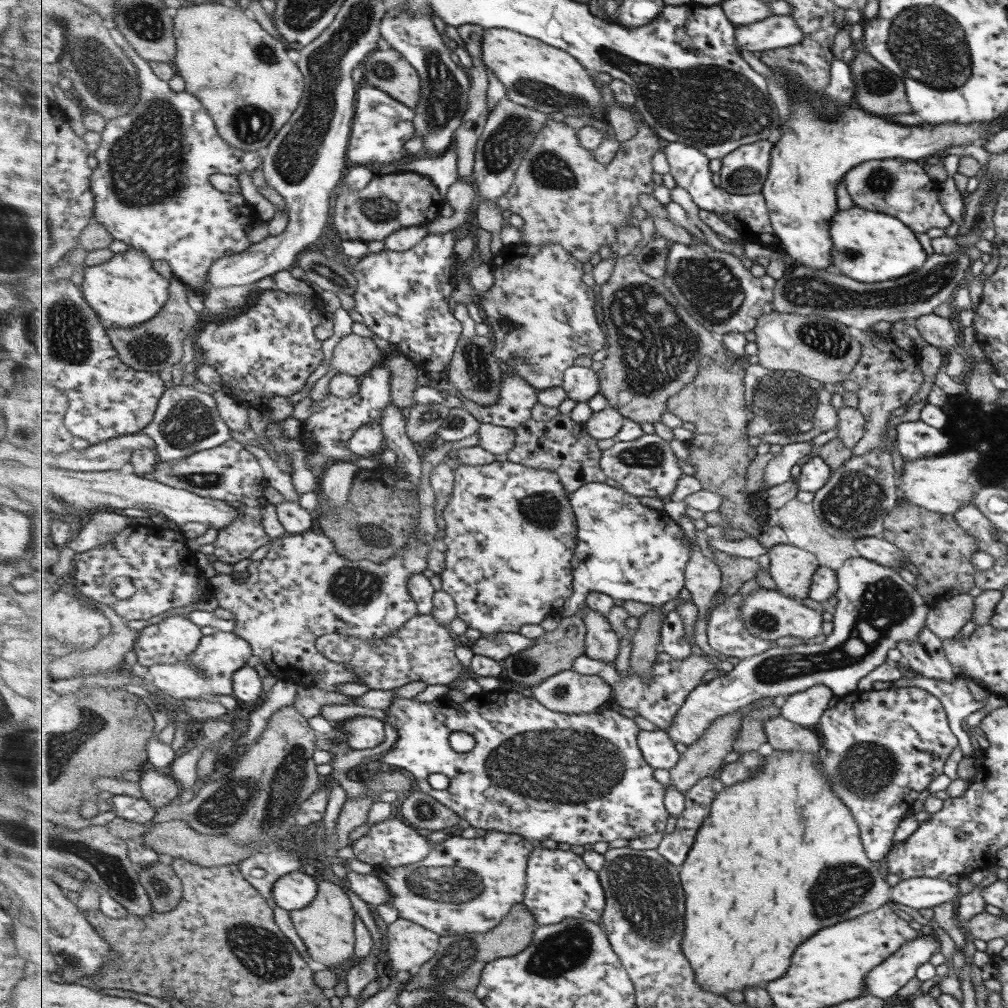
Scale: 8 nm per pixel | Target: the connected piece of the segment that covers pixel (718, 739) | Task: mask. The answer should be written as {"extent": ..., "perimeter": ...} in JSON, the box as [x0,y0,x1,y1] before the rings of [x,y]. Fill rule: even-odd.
{"extent":[669,697,780,794],"perimeter":[[[765,697],[756,700],[754,703],[748,704],[746,707],[737,709],[735,712],[722,716],[709,725],[707,732],[705,732],[702,738],[699,738],[697,742],[691,744],[686,751],[681,754],[679,762],[669,770],[671,776],[671,782],[681,792],[686,794],[691,787],[694,787],[700,780],[707,777],[718,776],[719,772],[724,767],[725,756],[729,752],[734,750],[734,744],[739,740],[741,724],[746,714],[749,714],[752,710],[757,710],[760,706],[765,704],[774,704],[779,701],[780,698]]]}

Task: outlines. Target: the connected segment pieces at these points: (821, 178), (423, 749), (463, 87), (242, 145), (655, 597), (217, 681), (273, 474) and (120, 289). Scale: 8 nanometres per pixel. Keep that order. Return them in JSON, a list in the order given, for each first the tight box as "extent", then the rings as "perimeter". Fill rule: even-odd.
[{"extent":[762,77,988,273],"perimeter":[[[783,77],[783,87],[789,96],[789,118],[784,125],[775,130],[775,146],[772,152],[769,174],[762,193],[766,196],[769,227],[781,240],[782,247],[787,249],[787,255],[801,266],[813,269],[823,269],[833,273],[840,273],[835,269],[834,262],[829,257],[831,239],[829,238],[829,221],[835,214],[835,184],[848,169],[868,160],[903,159],[905,161],[923,161],[929,156],[943,157],[945,148],[949,146],[969,146],[972,142],[984,140],[987,135],[988,122],[973,124],[923,124],[923,126],[899,125],[887,118],[873,114],[865,114],[861,108],[851,107],[841,113],[825,113],[816,104],[814,95],[802,92],[798,85],[790,84]]]},{"extent":[382,690,670,846],"perimeter":[[[512,690],[502,691],[482,691],[480,694],[469,698],[464,703],[455,703],[450,701],[446,696],[433,702],[418,702],[413,699],[398,698],[386,710],[387,722],[392,722],[398,730],[399,740],[396,740],[392,749],[384,756],[382,762],[390,764],[391,769],[402,770],[408,773],[416,782],[416,789],[423,791],[425,794],[436,798],[445,806],[451,807],[459,816],[464,818],[471,827],[482,828],[486,831],[506,832],[507,834],[516,834],[524,836],[535,843],[541,840],[554,840],[556,843],[565,842],[573,846],[585,846],[585,844],[595,844],[595,842],[613,842],[619,838],[625,840],[635,840],[657,833],[663,833],[667,828],[670,812],[666,807],[666,786],[659,780],[655,780],[655,770],[646,761],[646,757],[638,744],[638,736],[641,728],[634,718],[628,718],[619,714],[619,711],[612,710],[608,707],[595,713],[571,714],[555,712],[546,705],[541,704],[535,697],[525,696],[521,692]],[[453,732],[467,732],[474,738],[476,745],[466,753],[455,752],[451,748],[449,736]],[[431,774],[444,774],[448,777],[449,786],[443,790],[435,790],[429,784]]]},{"extent":[381,11,470,157],"perimeter":[[[393,11],[386,14],[381,32],[386,46],[399,51],[415,69],[422,80],[422,98],[415,111],[415,136],[424,138],[422,151],[418,156],[433,157],[445,153],[454,144],[458,130],[463,126],[463,116],[470,106],[470,76],[451,60],[451,52],[443,42],[441,32],[427,14],[409,14]]]},{"extent":[173,1,306,152],"perimeter":[[[206,1],[179,8],[173,16],[179,38],[179,56],[173,65],[185,78],[186,91],[203,100],[203,106],[215,116],[223,140],[235,148],[257,152],[269,146],[306,92],[306,79],[293,52],[234,3]]]},{"extent":[561,483,692,617],"perimeter":[[[590,483],[582,488],[579,488],[577,491],[569,494],[570,504],[573,506],[575,511],[577,521],[578,521],[578,547],[576,548],[574,554],[574,596],[571,596],[570,601],[566,604],[561,616],[569,617],[579,613],[581,606],[587,604],[588,597],[591,595],[591,592],[603,592],[608,596],[611,596],[613,599],[618,599],[620,601],[626,602],[627,600],[635,600],[639,603],[651,604],[654,607],[661,607],[666,602],[669,603],[670,600],[676,600],[677,596],[681,594],[681,590],[686,588],[686,566],[690,562],[692,545],[690,541],[685,537],[686,533],[683,532],[682,526],[674,520],[667,511],[654,510],[653,508],[647,508],[645,504],[641,504],[639,497],[625,492],[622,488],[613,488],[609,484],[599,483]]]},{"extent":[148,631,254,700],"perimeter":[[[216,631],[205,635],[188,660],[177,664],[156,664],[148,668],[151,683],[159,687],[157,696],[168,699],[216,700],[218,694],[234,694],[234,675],[247,666],[254,649],[242,636],[233,631]]]},{"extent":[243,444,300,502],"perimeter":[[[243,444],[243,446],[259,460],[259,464],[261,464],[261,468],[265,472],[265,480],[267,480],[268,485],[281,494],[284,501],[298,502],[300,495],[295,492],[292,477],[281,472],[265,450],[249,444]]]},{"extent":[81,247,170,328],"perimeter":[[[130,247],[127,252],[115,253],[98,266],[87,267],[81,284],[87,302],[99,313],[103,323],[119,328],[137,327],[161,314],[170,299],[170,279],[159,274],[144,250]]]}]

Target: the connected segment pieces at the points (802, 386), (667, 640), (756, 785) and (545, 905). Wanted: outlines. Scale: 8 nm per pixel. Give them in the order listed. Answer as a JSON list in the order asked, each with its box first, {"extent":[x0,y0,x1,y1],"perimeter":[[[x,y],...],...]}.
[{"extent":[746,363,838,444],"perimeter":[[[761,363],[747,365],[746,369],[746,399],[749,408],[755,413],[754,419],[748,424],[750,436],[757,436],[761,442],[767,444],[786,444],[811,441],[821,432],[831,430],[838,424],[835,408],[829,404],[829,390],[825,392],[819,381],[809,377],[801,376],[797,371],[772,371]]]},{"extent":[662,610,693,660],"perimeter":[[[677,610],[667,614],[664,620],[662,626],[662,648],[667,654],[677,660],[687,659],[693,655],[684,618]]]},{"extent":[680,751,890,996],"perimeter":[[[774,751],[764,762],[758,775],[750,779],[728,786],[715,797],[711,812],[705,818],[695,844],[689,851],[686,861],[681,866],[680,876],[684,891],[687,892],[687,930],[683,938],[683,950],[691,960],[697,982],[703,984],[709,992],[721,992],[727,996],[731,990],[743,990],[747,986],[761,986],[763,982],[773,982],[781,978],[791,966],[791,956],[797,950],[799,942],[815,934],[817,930],[854,919],[864,912],[871,912],[889,901],[890,886],[880,877],[880,862],[873,862],[865,856],[862,847],[861,833],[849,813],[847,806],[833,793],[831,783],[822,771],[816,753],[805,751]]]},{"extent":[523,845,607,932],"perimeter":[[[536,845],[533,854],[530,855],[527,878],[527,890],[523,903],[534,913],[539,926],[561,923],[565,919],[583,919],[598,922],[607,932],[602,924],[602,914],[607,904],[606,889],[603,888],[598,871],[591,870],[581,855],[569,850],[547,849]]]}]

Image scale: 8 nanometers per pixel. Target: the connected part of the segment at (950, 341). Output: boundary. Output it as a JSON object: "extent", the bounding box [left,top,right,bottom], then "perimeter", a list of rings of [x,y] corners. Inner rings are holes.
{"extent":[913,313,959,348],"perimeter":[[[934,313],[918,316],[913,325],[926,344],[931,346],[951,348],[951,346],[956,346],[956,342],[959,342],[959,333],[949,319],[939,317]]]}

